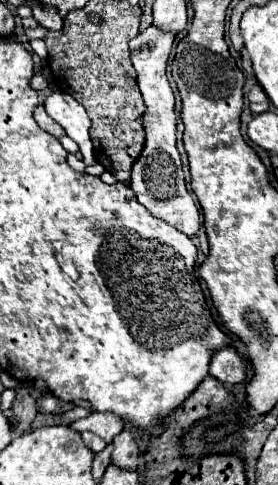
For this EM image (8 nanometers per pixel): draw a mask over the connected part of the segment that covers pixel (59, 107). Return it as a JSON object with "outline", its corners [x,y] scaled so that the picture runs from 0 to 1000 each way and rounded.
{"outline":[[[187,190],[158,210],[165,231],[194,252],[209,252],[237,276],[284,301],[309,342],[349,334],[338,322],[335,297],[324,285],[320,266],[327,247],[295,214],[281,214],[252,194],[237,190]]]}

